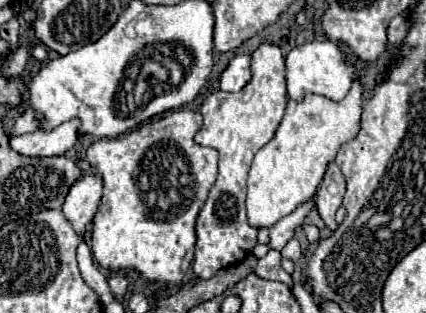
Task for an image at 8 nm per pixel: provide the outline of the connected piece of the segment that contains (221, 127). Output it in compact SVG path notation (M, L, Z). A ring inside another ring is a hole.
M262 44L252 54L252 80L236 94L212 92L200 106L202 126L194 136L196 144L214 148L220 156L218 178L208 192L208 198L196 220L194 274L202 280L212 278L218 270L240 264L256 246L258 230L246 222L246 178L254 154L272 140L284 108L288 92L284 84L284 58L274 44Z

